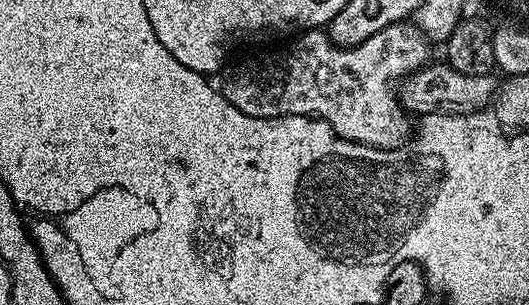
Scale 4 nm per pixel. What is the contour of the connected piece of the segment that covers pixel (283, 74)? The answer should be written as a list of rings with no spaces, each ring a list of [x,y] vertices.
[[[396,22],[375,32],[375,36],[367,36],[367,40],[354,46],[335,45],[328,33],[321,28],[306,30],[294,38],[297,39],[294,40],[293,47],[283,51],[281,58],[269,58],[258,66],[249,66],[246,70],[231,75],[223,85],[226,100],[235,104],[239,112],[256,118],[321,118],[341,138],[364,146],[377,146],[381,150],[396,148],[406,141],[411,118],[401,105],[399,87],[410,74],[430,61],[431,43],[424,32],[418,30],[416,25]]]

